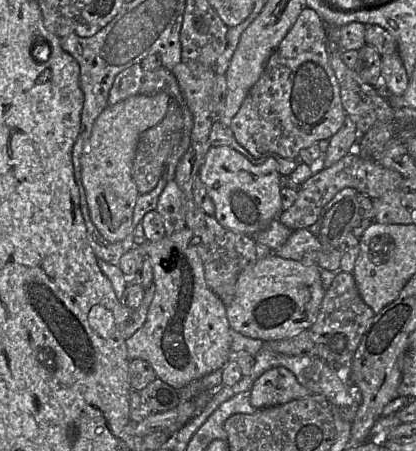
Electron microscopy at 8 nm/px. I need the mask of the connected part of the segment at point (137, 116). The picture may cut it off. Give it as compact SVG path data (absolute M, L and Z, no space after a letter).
M168 94L137 95L108 105L95 120L81 156L81 181L89 214L100 234L110 242L122 241L129 233L139 196L132 178L133 160L140 135L159 123L170 101Z

